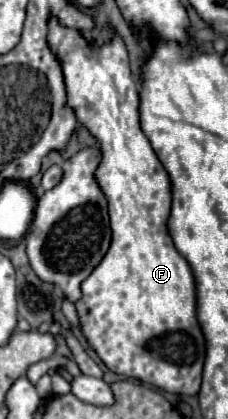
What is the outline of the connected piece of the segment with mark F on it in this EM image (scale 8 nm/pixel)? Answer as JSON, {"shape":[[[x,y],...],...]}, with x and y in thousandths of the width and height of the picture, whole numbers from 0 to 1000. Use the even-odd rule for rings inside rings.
{"shape":[[[219,45],[211,98],[272,146],[298,251],[333,265],[342,289],[439,337],[447,389],[421,408],[421,432],[474,470],[474,508],[491,527],[491,585],[456,623],[368,671],[360,714],[333,723],[368,804],[482,885],[684,919],[737,938],[860,943],[877,933],[904,857],[904,814],[860,761],[860,671],[825,623],[772,599],[737,556],[754,437],[614,303],[614,217],[561,160],[553,112],[535,93],[509,88],[482,107],[447,107],[430,122],[386,117],[351,79],[263,64],[246,45]]]}

